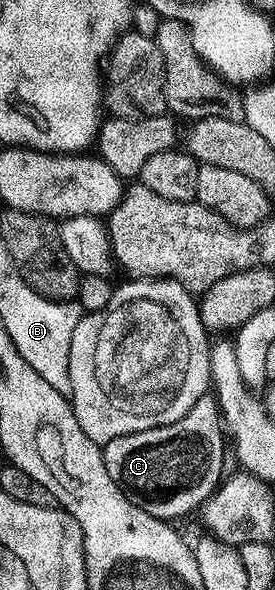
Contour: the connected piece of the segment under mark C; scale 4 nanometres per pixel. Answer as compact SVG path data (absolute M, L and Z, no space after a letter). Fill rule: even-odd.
M208 393L197 400L193 409L185 413L185 417L169 425L145 429L141 433L117 437L113 441L102 444L103 460L105 469L109 469L109 477L117 481L125 497L129 497L129 501L133 501L137 509L145 509L145 513L158 519L176 521L175 519L189 514L190 511L198 512L224 478L223 443L225 447L225 432L221 424L218 404L215 402L214 394Z

